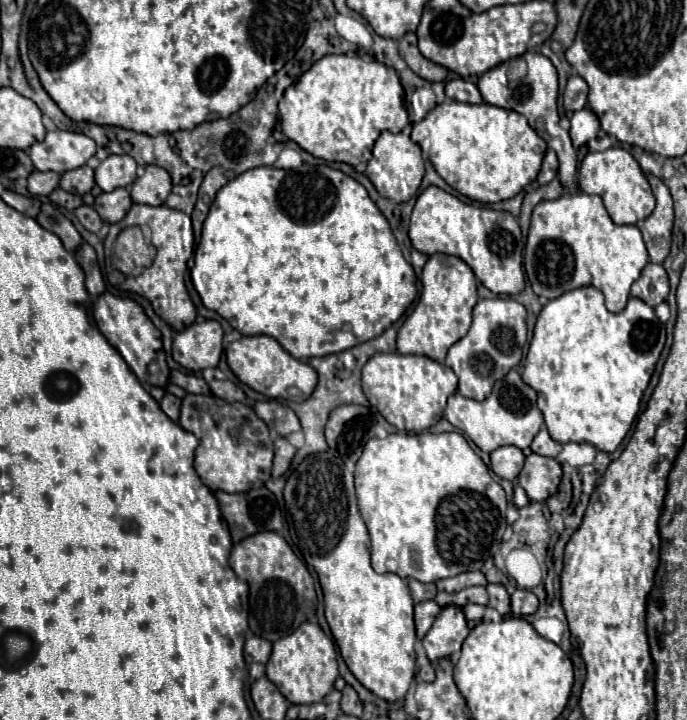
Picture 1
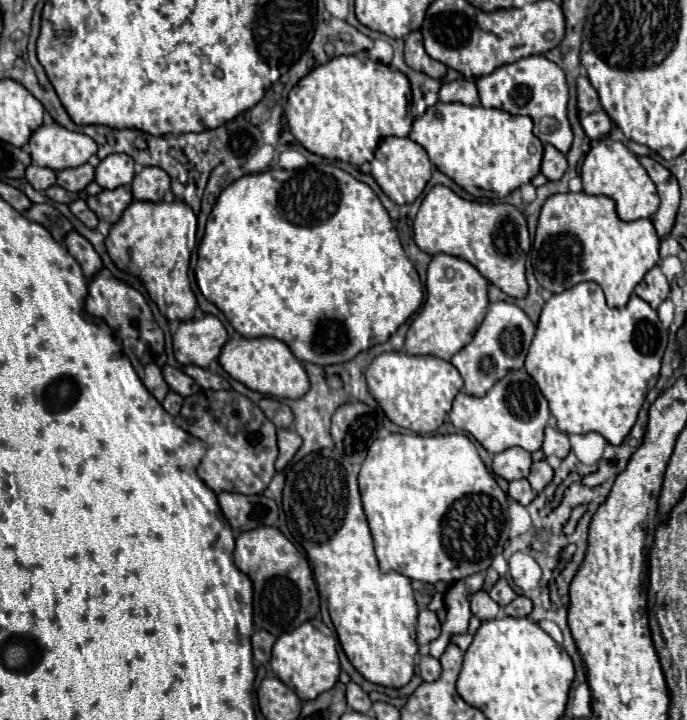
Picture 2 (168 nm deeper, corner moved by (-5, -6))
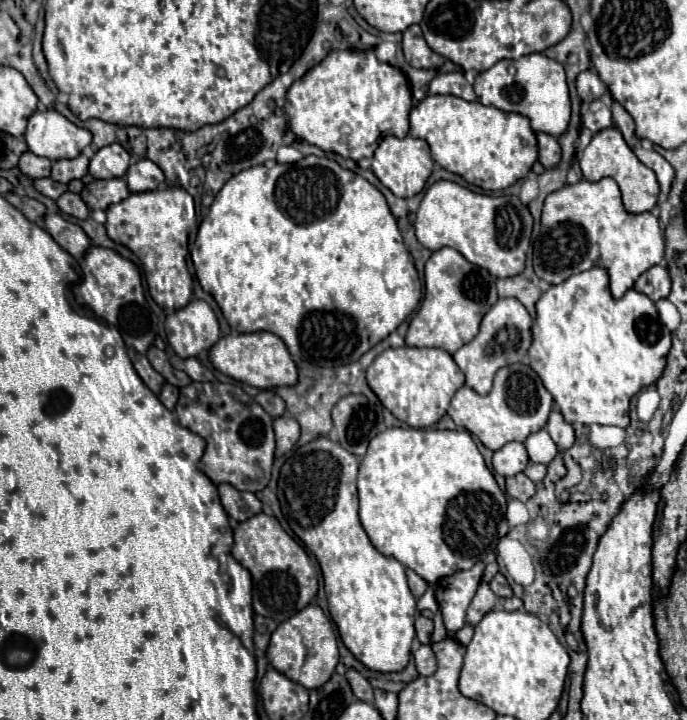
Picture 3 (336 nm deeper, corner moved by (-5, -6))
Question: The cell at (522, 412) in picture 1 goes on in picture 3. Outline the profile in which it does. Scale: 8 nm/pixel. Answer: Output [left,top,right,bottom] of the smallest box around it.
[447,363,553,451]

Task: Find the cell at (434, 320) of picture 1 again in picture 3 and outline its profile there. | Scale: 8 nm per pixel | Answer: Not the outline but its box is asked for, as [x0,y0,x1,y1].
[405,247,497,353]

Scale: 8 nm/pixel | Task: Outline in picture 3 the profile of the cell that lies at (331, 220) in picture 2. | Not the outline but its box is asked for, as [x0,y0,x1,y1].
[191,155,421,367]

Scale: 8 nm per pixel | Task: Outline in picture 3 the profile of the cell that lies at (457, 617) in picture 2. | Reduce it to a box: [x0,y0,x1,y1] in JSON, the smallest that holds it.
[435,563,485,631]

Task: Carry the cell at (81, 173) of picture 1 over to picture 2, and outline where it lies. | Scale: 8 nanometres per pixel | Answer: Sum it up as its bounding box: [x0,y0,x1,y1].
[57,163,95,193]

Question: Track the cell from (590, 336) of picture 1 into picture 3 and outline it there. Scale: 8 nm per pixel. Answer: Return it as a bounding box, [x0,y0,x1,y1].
[529,267,671,427]

